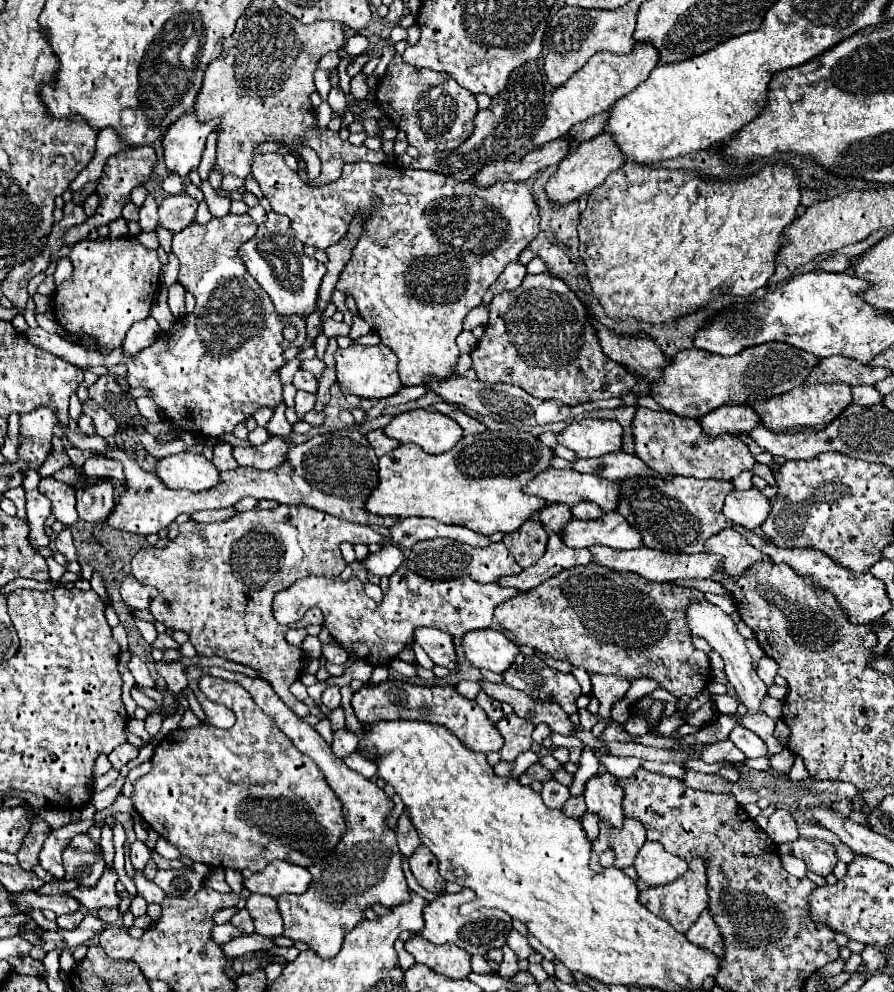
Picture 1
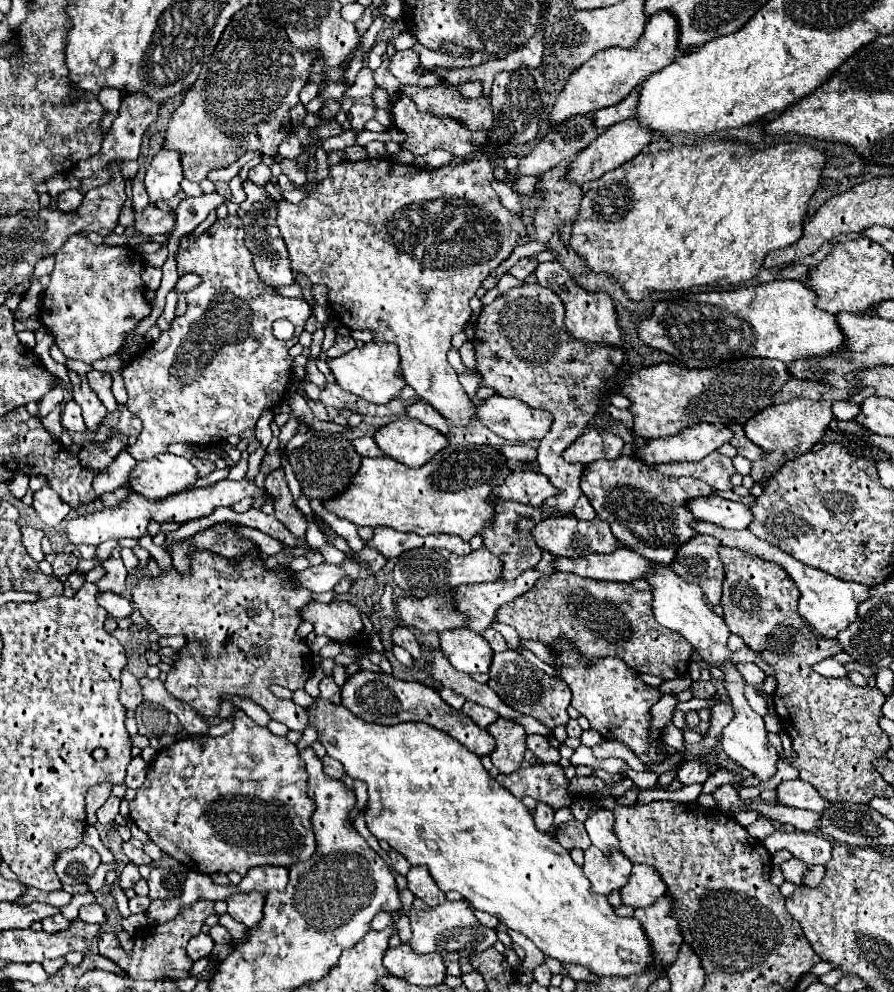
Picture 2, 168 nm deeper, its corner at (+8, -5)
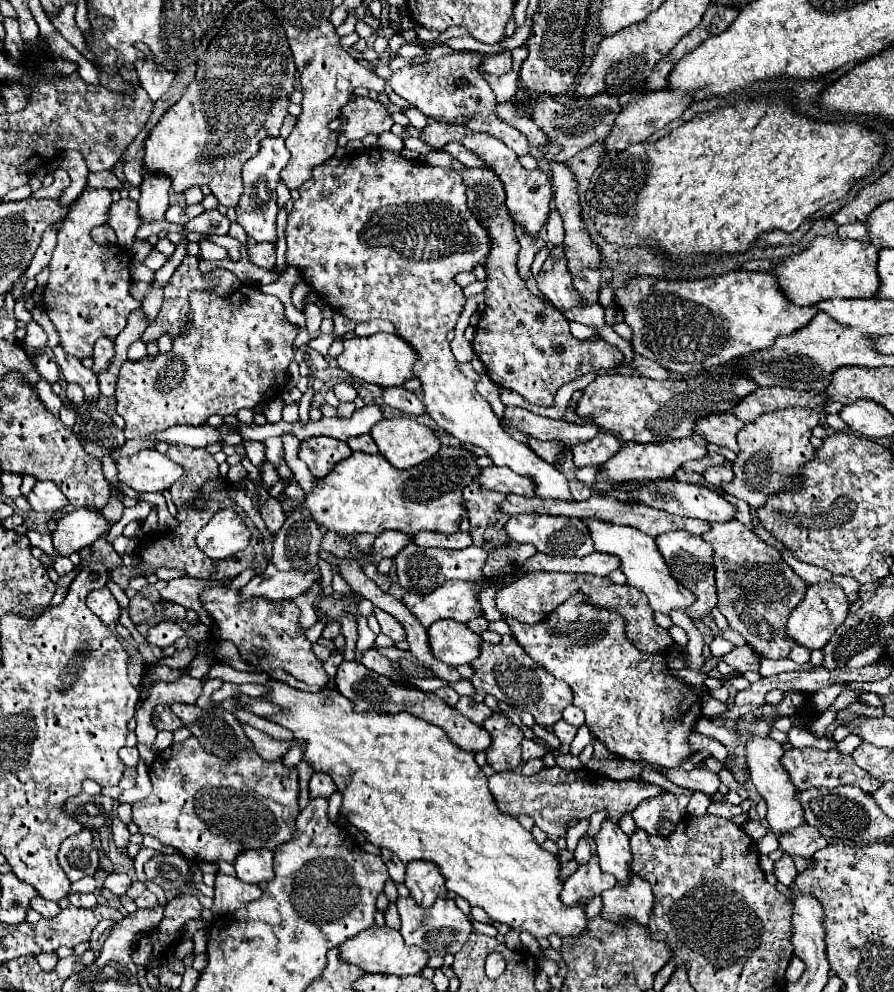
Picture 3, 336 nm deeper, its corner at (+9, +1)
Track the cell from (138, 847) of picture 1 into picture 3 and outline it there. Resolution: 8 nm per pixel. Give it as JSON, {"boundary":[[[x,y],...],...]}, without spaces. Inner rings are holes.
{"boundary":[[[109,874],[105,878],[103,886],[115,896],[123,896],[129,890],[129,886],[131,886],[131,878],[127,874]]]}

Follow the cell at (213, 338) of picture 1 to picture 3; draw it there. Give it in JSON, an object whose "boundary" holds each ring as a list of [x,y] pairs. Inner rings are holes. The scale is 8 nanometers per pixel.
{"boundary":[[[243,286],[221,298],[209,292],[191,292],[187,330],[183,336],[173,340],[173,350],[169,354],[159,354],[153,360],[127,360],[121,366],[115,390],[115,410],[125,420],[125,438],[151,434],[177,424],[201,426],[211,414],[237,414],[241,408],[255,408],[271,398],[281,396],[287,384],[287,366],[295,356],[293,340],[297,336],[297,326],[283,322],[283,310],[285,308],[279,298],[263,294],[257,286]]]}

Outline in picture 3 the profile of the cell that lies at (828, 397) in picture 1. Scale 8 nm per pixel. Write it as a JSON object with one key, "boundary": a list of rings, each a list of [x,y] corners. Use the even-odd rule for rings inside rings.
{"boundary":[[[777,410],[757,418],[757,422],[745,424],[737,434],[739,454],[733,464],[733,480],[721,484],[725,494],[745,500],[751,508],[759,510],[767,498],[783,490],[797,490],[801,484],[801,466],[815,456],[815,448],[809,442],[811,430],[819,424],[819,414],[813,410]]]}

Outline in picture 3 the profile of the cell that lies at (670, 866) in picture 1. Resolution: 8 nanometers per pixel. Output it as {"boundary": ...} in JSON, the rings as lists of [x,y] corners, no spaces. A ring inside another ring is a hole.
{"boundary":[[[637,874],[631,876],[633,882],[629,886],[613,886],[601,894],[601,916],[613,924],[621,922],[623,918],[631,918],[645,926],[653,908],[653,892],[649,882],[643,882],[643,878],[637,878]]]}

